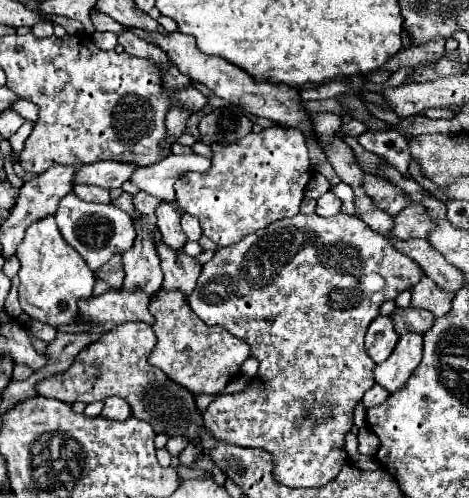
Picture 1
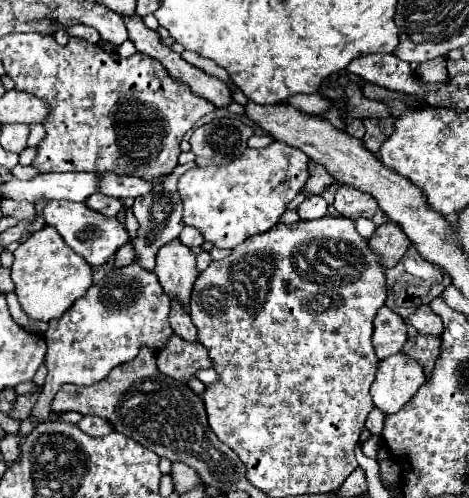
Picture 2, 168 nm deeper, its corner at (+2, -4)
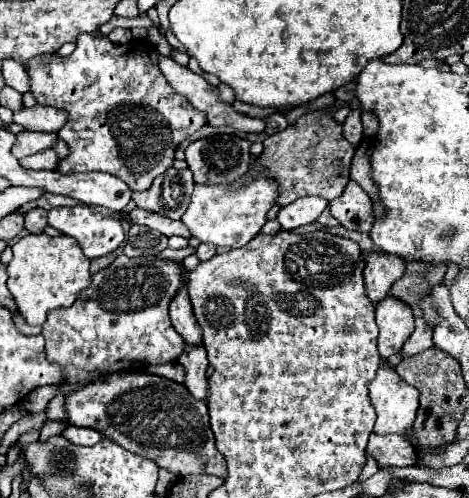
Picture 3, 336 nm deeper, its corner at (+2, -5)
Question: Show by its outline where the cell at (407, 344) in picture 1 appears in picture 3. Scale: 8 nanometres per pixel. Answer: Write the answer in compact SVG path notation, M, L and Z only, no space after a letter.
M380 365L376 377L368 383L368 397L378 415L374 433L404 433L412 427L418 411L418 391L406 385L394 369Z

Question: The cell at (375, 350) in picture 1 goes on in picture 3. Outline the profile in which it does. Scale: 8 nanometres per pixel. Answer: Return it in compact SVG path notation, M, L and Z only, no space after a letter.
M388 295L376 305L376 325L380 327L378 351L382 359L398 353L404 341L414 331L414 313L412 307L400 299Z

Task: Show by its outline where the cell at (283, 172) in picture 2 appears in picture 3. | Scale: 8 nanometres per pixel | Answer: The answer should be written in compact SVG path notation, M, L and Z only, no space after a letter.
M254 177L248 187L240 187L230 193L230 185L196 185L192 193L192 203L182 217L182 223L190 229L192 237L202 243L224 245L224 247L244 247L250 239L254 239L260 227L266 223L266 213L274 207L278 197L278 185L274 179Z

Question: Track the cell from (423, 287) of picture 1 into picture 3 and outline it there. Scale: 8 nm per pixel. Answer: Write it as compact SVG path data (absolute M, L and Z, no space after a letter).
M414 309L414 315L416 315L416 329L408 337L408 341L404 343L404 347L400 351L402 359L418 355L418 353L422 353L422 351L426 351L426 349L432 347L432 331L430 331L430 327L426 327L420 309Z

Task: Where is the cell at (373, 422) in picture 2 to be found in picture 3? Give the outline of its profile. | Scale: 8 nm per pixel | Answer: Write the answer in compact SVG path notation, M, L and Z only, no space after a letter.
M370 435L366 455L378 461L378 467L410 467L418 463L418 455L402 435Z

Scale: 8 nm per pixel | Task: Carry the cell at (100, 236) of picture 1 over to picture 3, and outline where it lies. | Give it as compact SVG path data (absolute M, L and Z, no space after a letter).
M88 205L50 209L48 225L74 237L88 259L108 255L124 241L120 217L94 213Z

